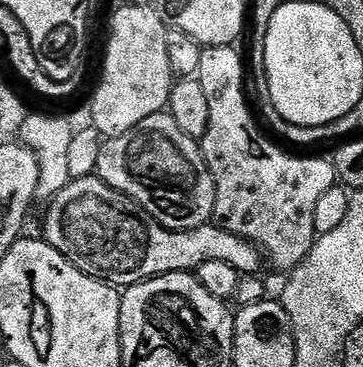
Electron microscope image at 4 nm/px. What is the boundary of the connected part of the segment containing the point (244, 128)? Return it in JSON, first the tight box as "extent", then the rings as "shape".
{"extent":[197,45,336,273],"shape":[[[234,45],[205,48],[197,73],[197,78],[204,85],[204,93],[208,96],[208,129],[200,140],[200,146],[204,161],[212,173],[212,181],[216,181],[216,205],[212,223],[215,227],[236,233],[236,237],[253,243],[268,260],[269,266],[271,263],[276,270],[289,273],[299,267],[314,248],[316,236],[312,217],[321,195],[336,186],[334,165],[329,158],[301,159],[298,155],[289,155],[277,147],[277,142],[274,144],[266,140],[267,132],[260,126],[256,115],[254,120],[246,104],[246,67],[242,64],[242,55],[238,49]]]}

